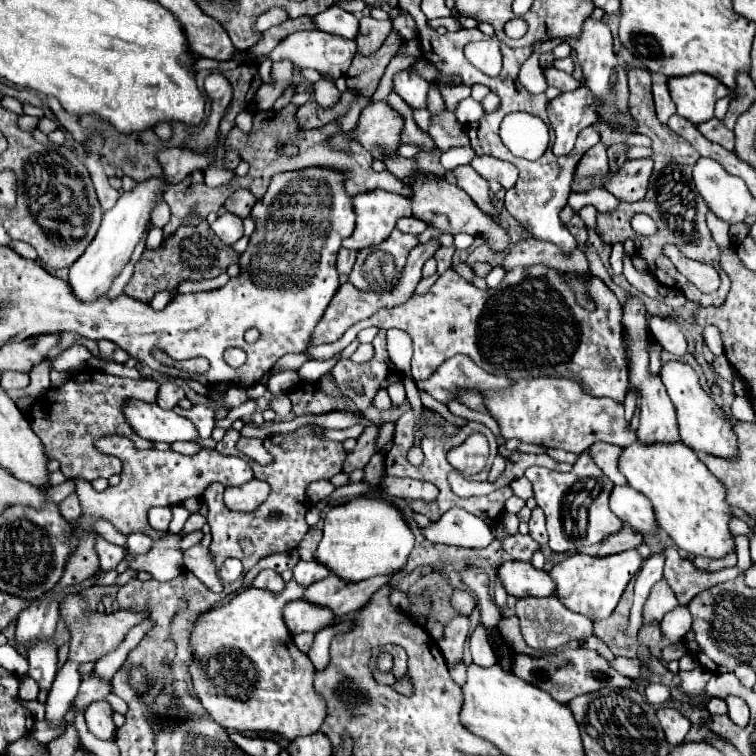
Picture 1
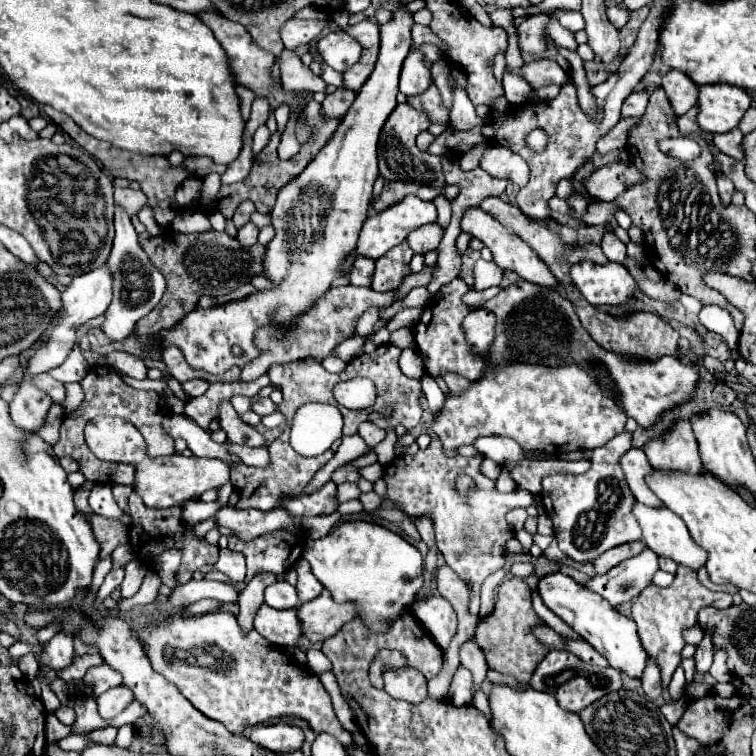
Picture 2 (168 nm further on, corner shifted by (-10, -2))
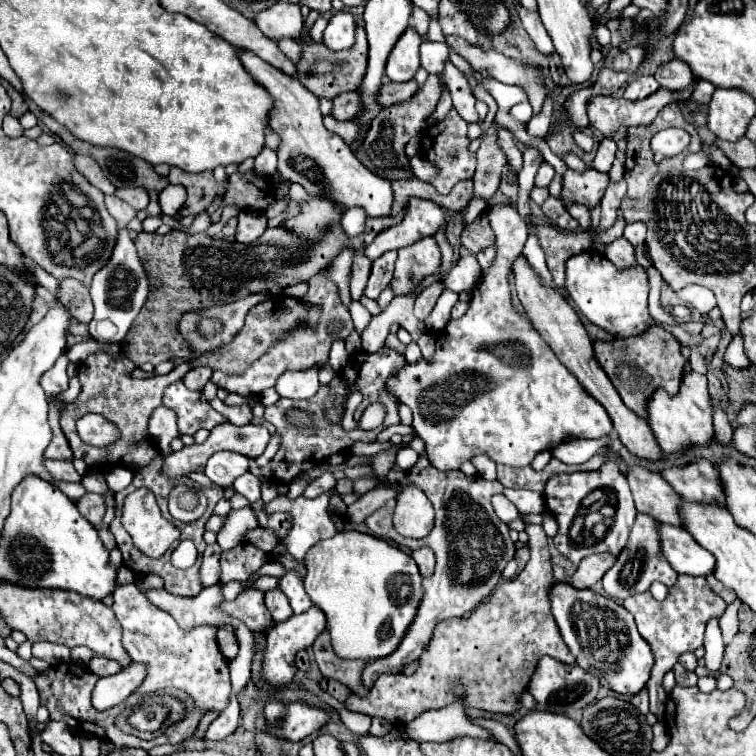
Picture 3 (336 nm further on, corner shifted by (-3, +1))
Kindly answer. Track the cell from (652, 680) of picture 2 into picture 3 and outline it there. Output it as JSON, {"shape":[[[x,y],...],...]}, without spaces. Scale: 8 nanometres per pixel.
{"shape":[[[641,690],[637,696],[633,696],[629,700],[641,714],[647,714],[649,712],[649,698],[647,698],[647,690]]]}

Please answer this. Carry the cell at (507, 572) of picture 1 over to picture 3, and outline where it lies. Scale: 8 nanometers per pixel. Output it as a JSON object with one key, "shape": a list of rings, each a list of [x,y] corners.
{"shape":[[[557,582],[551,588],[551,610],[563,642],[575,656],[575,664],[583,670],[591,670],[601,682],[601,686],[623,694],[635,696],[645,688],[647,678],[651,676],[653,654],[651,646],[643,642],[637,632],[635,620],[631,614],[613,598],[599,596],[593,590],[577,590],[569,584]]]}

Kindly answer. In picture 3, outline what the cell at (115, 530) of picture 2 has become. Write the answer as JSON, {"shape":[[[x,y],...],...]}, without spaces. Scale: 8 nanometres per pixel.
{"shape":[[[87,492],[79,502],[77,502],[77,508],[79,508],[79,514],[85,516],[95,528],[101,528],[101,518],[105,514],[105,498],[101,494],[93,494],[93,492]]]}

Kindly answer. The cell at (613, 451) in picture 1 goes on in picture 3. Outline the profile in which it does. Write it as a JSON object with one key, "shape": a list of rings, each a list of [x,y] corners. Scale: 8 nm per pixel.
{"shape":[[[633,466],[627,480],[635,498],[637,512],[649,514],[651,518],[663,524],[673,524],[683,528],[679,516],[681,496],[665,482],[661,474],[653,474],[641,466]]]}

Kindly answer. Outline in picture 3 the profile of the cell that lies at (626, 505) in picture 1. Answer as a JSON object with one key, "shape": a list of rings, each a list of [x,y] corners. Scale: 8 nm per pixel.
{"shape":[[[661,524],[661,544],[667,562],[679,574],[709,576],[715,570],[715,556],[703,550],[687,530]]]}

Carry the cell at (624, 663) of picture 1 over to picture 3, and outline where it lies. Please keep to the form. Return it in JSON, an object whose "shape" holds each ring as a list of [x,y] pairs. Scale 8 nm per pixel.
{"shape":[[[525,522],[525,532],[529,536],[527,544],[531,550],[531,560],[527,562],[525,570],[521,570],[515,578],[499,584],[493,590],[491,598],[479,604],[475,612],[471,612],[469,618],[451,618],[451,620],[437,624],[429,650],[423,654],[421,666],[417,668],[413,676],[383,674],[367,696],[349,696],[345,706],[353,712],[385,718],[391,724],[409,724],[419,714],[427,710],[445,708],[455,700],[463,700],[465,708],[477,708],[477,710],[485,710],[493,714],[511,716],[517,712],[519,698],[521,698],[519,694],[527,690],[531,674],[535,672],[535,666],[543,656],[551,656],[559,662],[573,664],[575,658],[567,650],[559,634],[559,628],[555,626],[555,620],[551,618],[551,602],[547,594],[551,590],[551,584],[555,584],[555,578],[553,578],[549,548],[547,548],[547,534],[541,526],[535,526],[531,522]]]}

